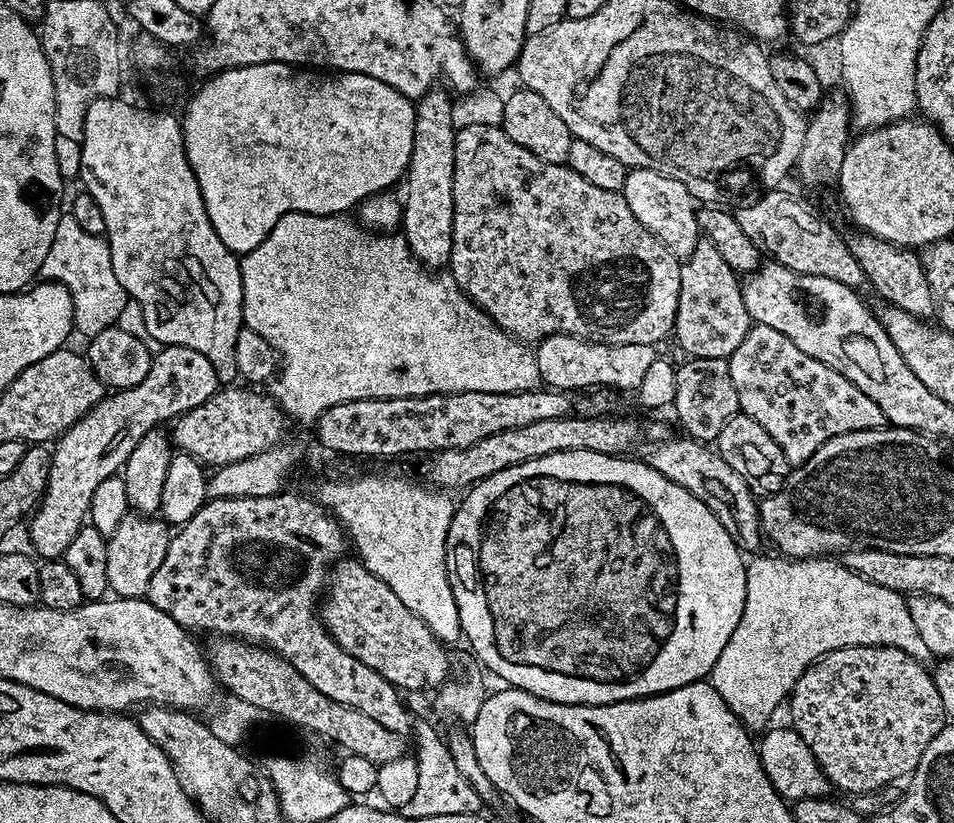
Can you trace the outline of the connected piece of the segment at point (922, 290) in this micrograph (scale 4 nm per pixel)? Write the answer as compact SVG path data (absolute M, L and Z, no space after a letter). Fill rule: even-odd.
M852 230L852 233L847 233L846 239L850 254L854 254L854 258L858 258L858 266L862 266L865 281L870 285L870 288L872 284L873 290L884 299L887 305L901 308L921 318L931 317L931 312L933 311L933 315L937 311L938 305L936 299L932 296L930 282L926 282L924 267L919 255L915 251L902 248L899 244L891 244L885 240L879 240L878 237L871 236L869 232L861 232L859 230Z

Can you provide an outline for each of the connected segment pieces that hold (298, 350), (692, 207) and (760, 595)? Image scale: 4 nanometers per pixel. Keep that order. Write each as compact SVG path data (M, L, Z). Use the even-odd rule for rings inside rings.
M288 212L285 216L276 223L274 230L270 230L270 234L254 249L253 252L243 253L240 260L241 282L244 284L244 314L243 323L250 330L258 330L258 334L262 334L262 338L266 338L266 342L270 342L270 346L274 346L277 357L280 361L278 371L270 384L270 395L277 404L280 405L286 414L292 414L300 422L311 423L313 418L320 415L330 406L341 404L342 402L350 402L351 400L393 400L394 398L410 398L411 396L443 396L445 394L455 394L458 392L493 392L494 394L510 394L511 392L530 392L537 387L538 377L536 371L536 354L535 351L525 341L518 340L511 336L509 332L504 332L503 329L487 316L477 304L469 300L466 293L458 286L458 282L453 278L451 271L440 270L432 271L419 264L412 257L412 251L409 250L407 242L404 241L403 235L400 234L377 234L363 226L355 219L349 218L344 214L334 216L315 216L314 214L306 214L305 212Z
M630 168L626 174L622 195L634 218L638 218L638 222L642 222L642 226L646 226L646 230L650 230L650 234L654 234L654 238L658 238L658 242L662 242L662 246L670 250L670 254L685 258L695 250L695 246L702 239L696 221L698 201L690 194L690 190L686 190L686 186L682 186L682 182L658 170Z
M753 555L747 561L744 609L734 634L730 634L730 642L726 642L726 650L718 654L718 662L714 662L710 673L710 682L727 702L729 713L737 716L749 729L763 729L768 724L768 715L783 700L785 703L789 699L801 674L828 652L850 646L886 646L901 648L921 662L929 659L926 642L922 642L910 618L908 601L901 593L866 582L866 578L854 574L842 562L836 561L835 564L832 558L775 560L772 556L760 555Z

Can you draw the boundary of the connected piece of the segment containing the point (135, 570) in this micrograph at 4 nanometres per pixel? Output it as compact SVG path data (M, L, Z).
M139 514L124 516L118 530L107 537L106 578L111 595L126 600L147 597L150 578L154 578L158 566L162 566L162 558L166 558L169 539L170 528L163 519Z

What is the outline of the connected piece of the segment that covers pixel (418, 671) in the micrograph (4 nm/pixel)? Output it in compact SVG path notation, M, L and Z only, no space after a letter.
M348 559L337 560L331 569L330 579L326 584L326 595L318 608L318 615L324 622L324 629L332 636L332 640L338 642L338 646L342 646L346 654L358 658L358 662L370 666L370 670L382 674L386 682L390 682L405 693L420 692L423 688L435 689L444 684L450 676L448 675L450 652L444 641L433 634L430 626L426 626L426 622L418 618L418 614L411 612L402 603L402 598L394 594L394 590L390 590L390 586L386 586L382 578L374 575L359 559Z

